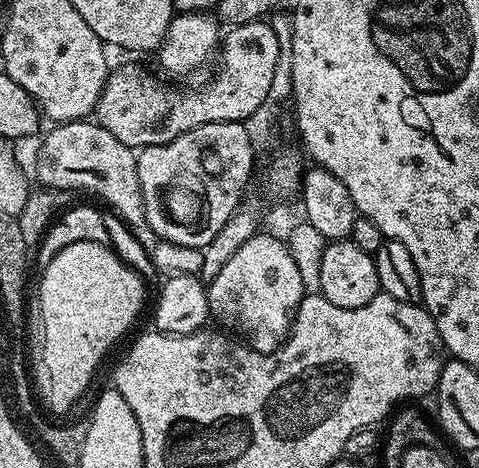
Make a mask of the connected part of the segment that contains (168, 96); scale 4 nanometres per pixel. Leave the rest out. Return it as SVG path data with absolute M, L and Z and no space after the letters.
M258 20L242 26L234 26L222 37L219 43L219 59L221 67L217 75L206 86L198 90L180 90L177 86L168 86L160 82L149 70L129 62L126 66L110 69L109 79L105 81L103 92L97 101L95 120L115 140L134 148L152 148L165 145L176 137L183 136L203 124L219 124L220 121L244 123L260 106L266 105L271 90L271 79L275 77L275 64L279 64L279 33L268 26L268 21Z

